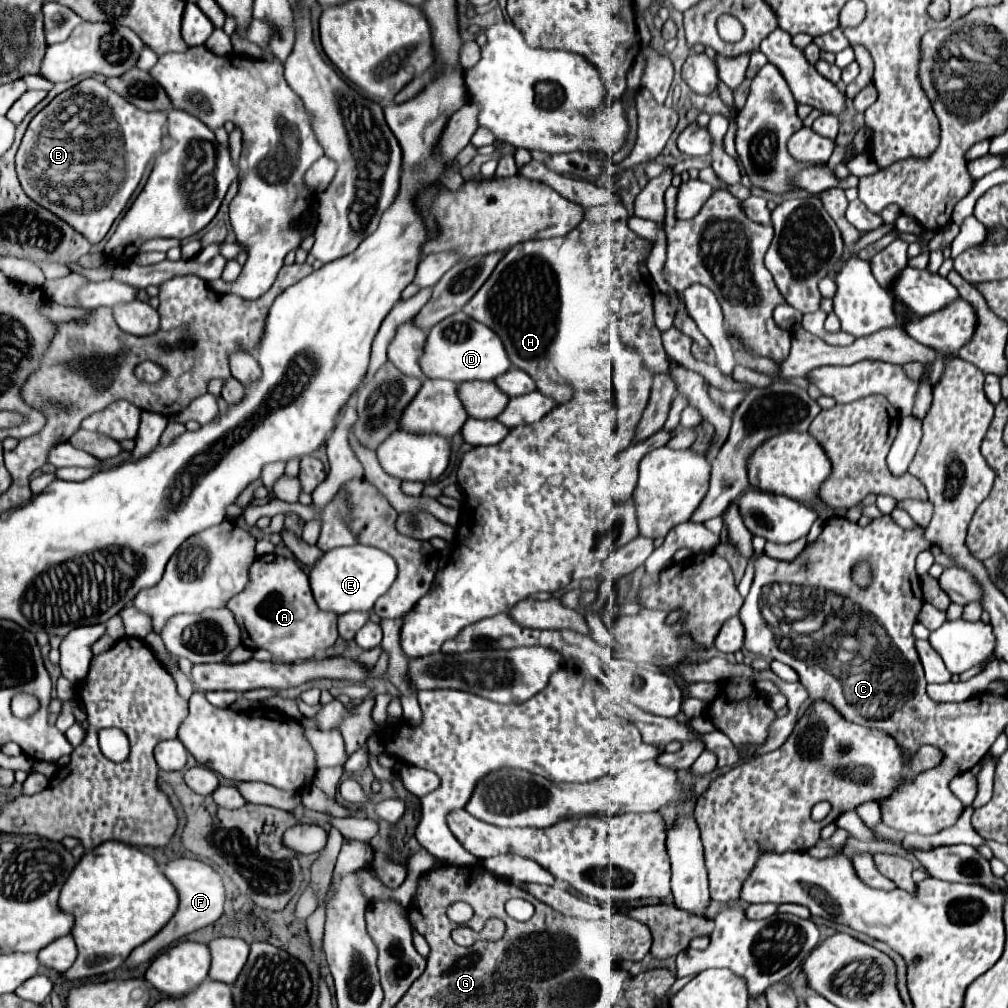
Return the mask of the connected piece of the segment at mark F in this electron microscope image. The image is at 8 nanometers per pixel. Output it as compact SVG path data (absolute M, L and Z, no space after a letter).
M176 858L176 860L170 860L164 868L164 876L172 882L172 886L176 886L176 892L178 892L178 898L180 898L180 906L176 908L176 914L170 918L168 926L164 926L164 930L160 930L160 934L152 936L148 942L144 942L142 946L138 946L126 960L128 966L138 966L146 960L150 960L154 954L158 954L162 948L170 946L174 940L194 932L194 930L200 930L212 922L216 922L222 912L224 912L224 884L222 884L222 878L218 872L214 872L208 864L200 862L200 860L192 860L192 858Z

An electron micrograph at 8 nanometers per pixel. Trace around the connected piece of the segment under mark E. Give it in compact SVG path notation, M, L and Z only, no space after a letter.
M348 546L324 552L320 562L312 566L310 588L320 610L330 610L336 614L344 612L368 612L374 602L390 588L396 578L396 562L390 554L372 546Z

